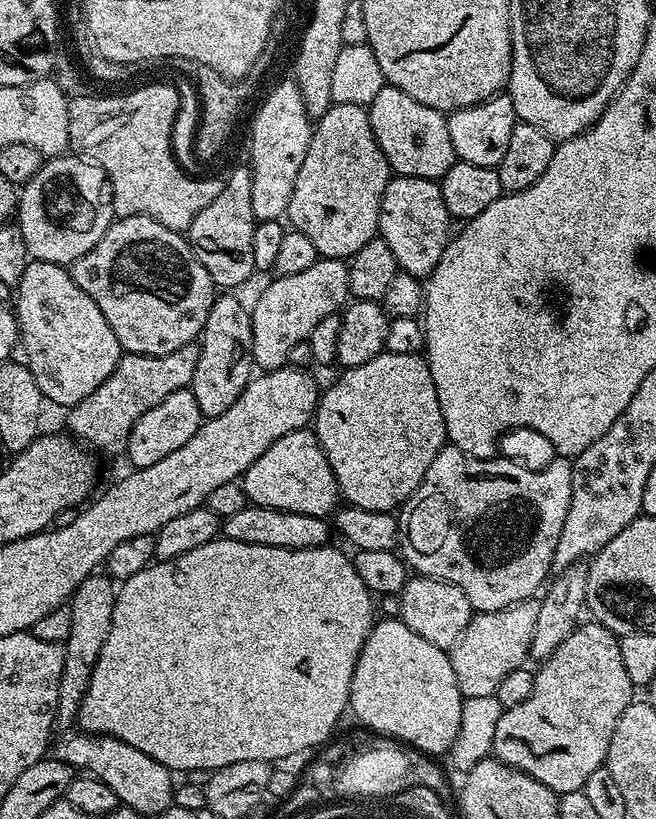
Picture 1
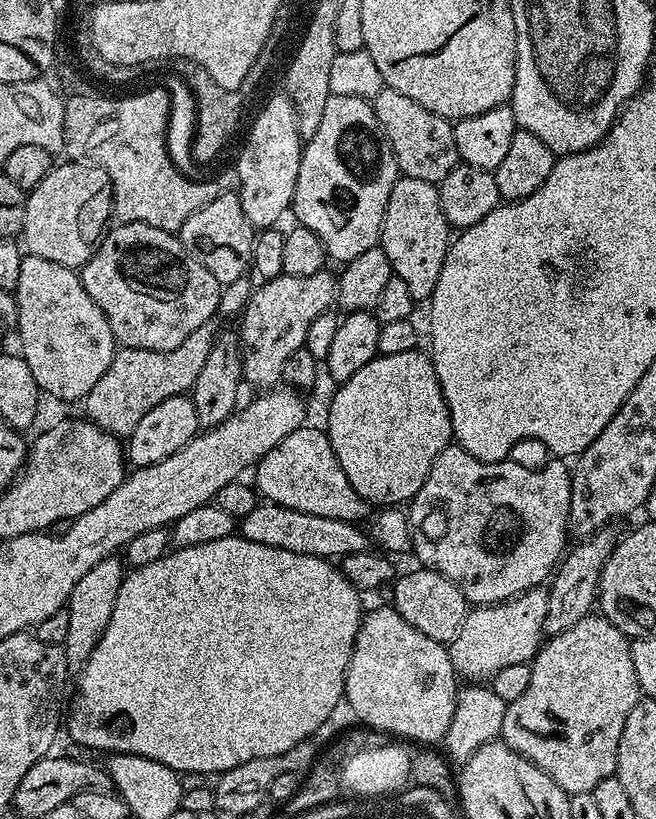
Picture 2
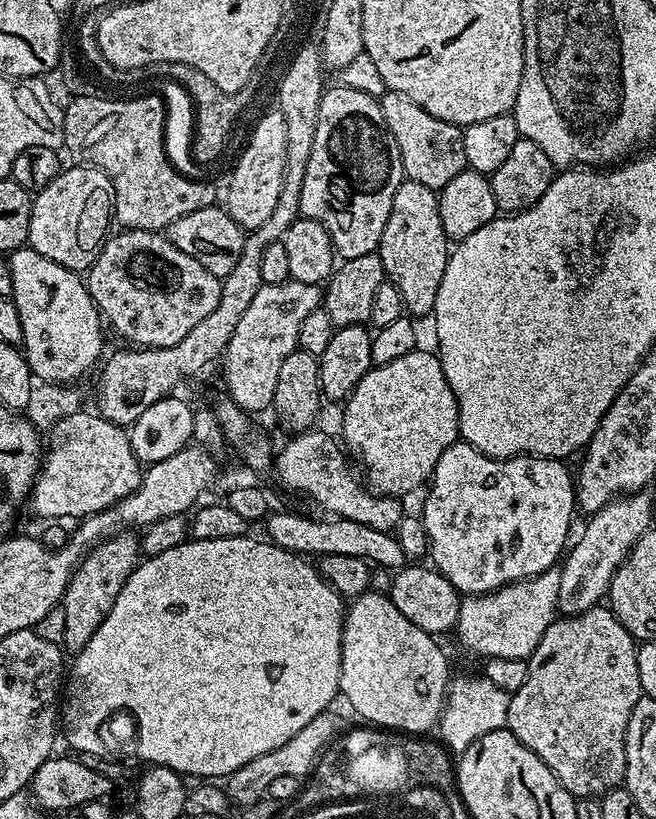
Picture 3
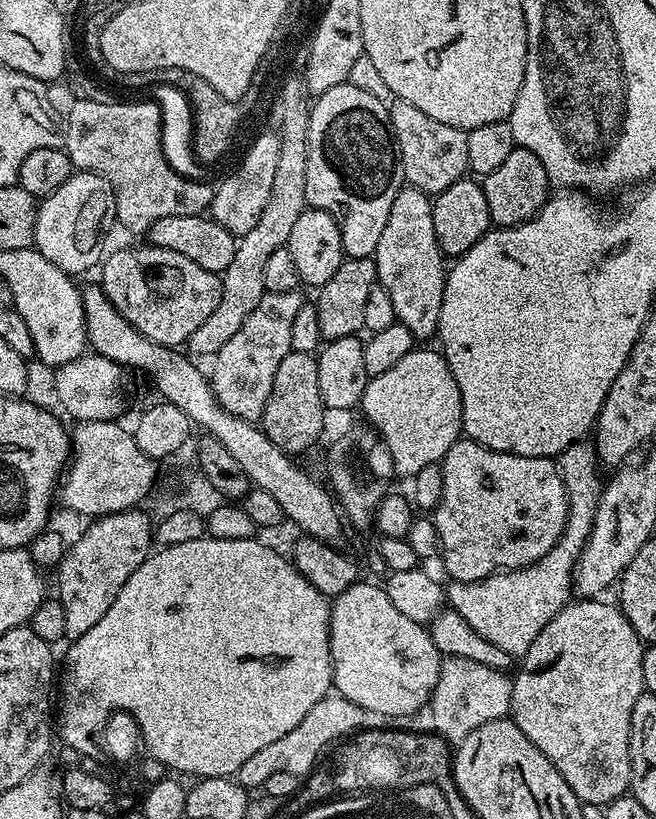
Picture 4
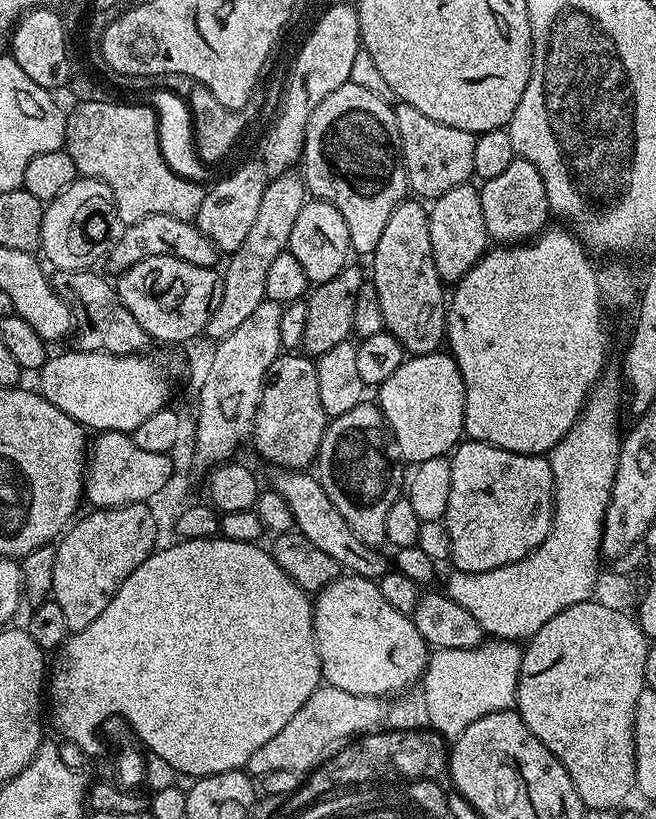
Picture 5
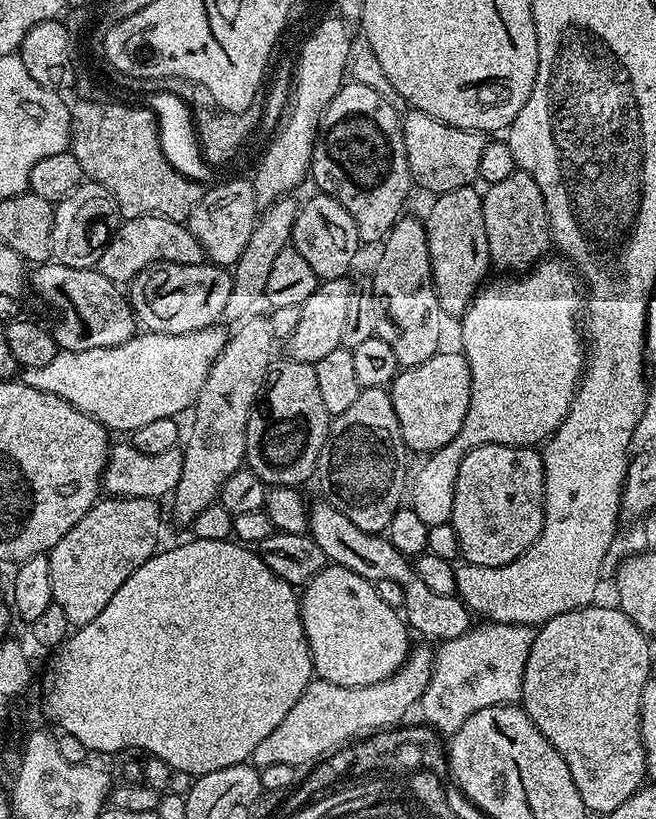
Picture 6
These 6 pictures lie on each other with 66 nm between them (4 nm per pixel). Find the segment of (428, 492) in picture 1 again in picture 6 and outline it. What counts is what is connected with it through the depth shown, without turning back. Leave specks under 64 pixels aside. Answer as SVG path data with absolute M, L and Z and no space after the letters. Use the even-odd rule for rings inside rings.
M511 442L506 444L483 444L477 448L472 448L462 458L458 466L458 482L454 482L454 510L450 521L454 530L458 534L458 546L460 547L460 556L467 563L477 564L480 568L497 568L506 566L514 562L527 548L542 534L544 529L544 458L535 447L517 446Z

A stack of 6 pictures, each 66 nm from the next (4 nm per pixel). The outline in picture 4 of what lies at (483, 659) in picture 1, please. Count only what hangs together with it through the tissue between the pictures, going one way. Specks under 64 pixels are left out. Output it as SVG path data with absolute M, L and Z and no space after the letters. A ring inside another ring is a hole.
M591 443L572 444L560 453L558 463L568 491L568 521L560 541L530 566L495 572L478 582L452 580L446 588L446 600L451 611L466 618L470 630L482 634L486 642L494 642L494 646L506 650L506 654L513 658L523 657L530 650L534 638L542 634L546 622L550 622L550 618L554 618L554 614L561 612L565 604L573 599L572 577L576 574L578 558L590 538L596 503L600 501L601 469Z

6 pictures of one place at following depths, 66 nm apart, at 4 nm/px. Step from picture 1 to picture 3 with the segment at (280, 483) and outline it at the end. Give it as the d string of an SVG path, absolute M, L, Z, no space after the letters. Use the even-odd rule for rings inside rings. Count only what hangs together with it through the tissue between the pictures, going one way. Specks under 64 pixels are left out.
M305 430L297 432L284 444L284 449L277 451L274 456L274 473L288 488L293 488L296 492L301 492L304 496L309 496L320 508L325 508L325 513L336 518L362 522L362 526L374 526L374 530L379 532L395 533L396 527L400 525L400 520L406 515L406 508L403 508L401 501L394 496L377 496L373 494L363 483L360 484L352 477L352 472L348 469L348 464L344 461L346 457L345 449L341 441L336 440L328 432L316 432L317 430Z

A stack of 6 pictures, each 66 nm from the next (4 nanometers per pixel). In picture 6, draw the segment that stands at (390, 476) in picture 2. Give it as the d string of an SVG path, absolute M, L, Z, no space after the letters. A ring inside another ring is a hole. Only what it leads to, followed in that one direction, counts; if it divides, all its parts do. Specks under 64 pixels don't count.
M441 350L426 362L397 371L390 385L394 413L397 414L401 438L413 452L431 454L450 443L462 430L470 410L470 366L463 351Z

